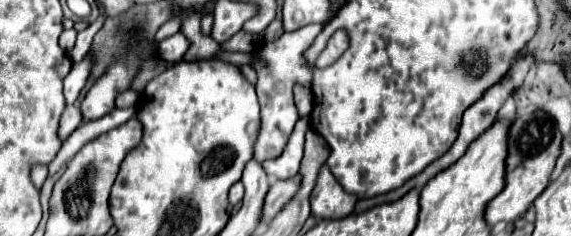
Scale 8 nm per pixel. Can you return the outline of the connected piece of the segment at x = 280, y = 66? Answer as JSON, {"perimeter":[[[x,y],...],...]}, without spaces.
{"perimeter":[[[307,24],[299,30],[293,32],[285,32],[279,40],[275,42],[265,42],[263,48],[259,48],[259,56],[263,58],[263,64],[255,64],[257,70],[257,96],[261,102],[261,132],[255,144],[255,160],[263,162],[267,158],[277,158],[291,132],[295,122],[299,120],[297,108],[293,104],[293,86],[301,84],[305,88],[311,86],[313,80],[313,66],[305,60],[305,52],[311,48],[311,44],[315,42],[315,38],[319,36],[319,32],[323,30],[321,24]]]}

